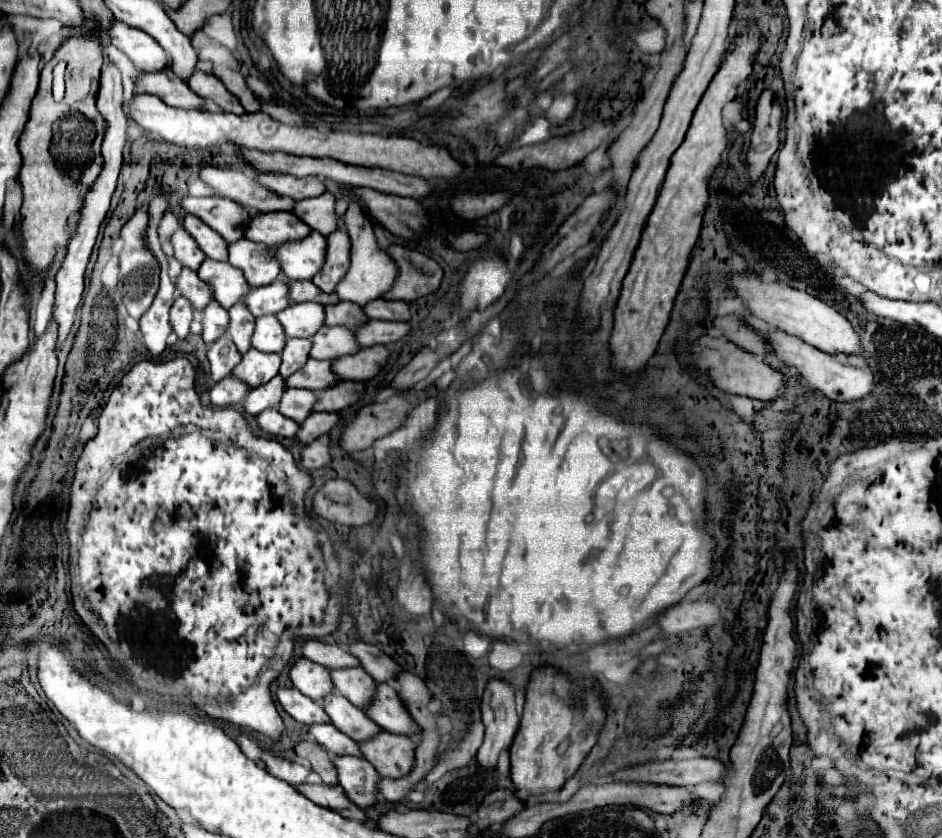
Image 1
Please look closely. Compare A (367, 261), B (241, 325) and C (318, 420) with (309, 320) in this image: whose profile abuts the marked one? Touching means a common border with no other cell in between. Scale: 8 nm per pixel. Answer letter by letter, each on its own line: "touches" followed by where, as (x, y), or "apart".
A: apart
B: apart
C: apart

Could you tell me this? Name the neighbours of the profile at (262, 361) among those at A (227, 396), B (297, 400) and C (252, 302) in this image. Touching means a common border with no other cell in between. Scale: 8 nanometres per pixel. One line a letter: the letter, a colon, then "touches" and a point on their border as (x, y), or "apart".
A: touches (241, 380)
B: apart
C: apart

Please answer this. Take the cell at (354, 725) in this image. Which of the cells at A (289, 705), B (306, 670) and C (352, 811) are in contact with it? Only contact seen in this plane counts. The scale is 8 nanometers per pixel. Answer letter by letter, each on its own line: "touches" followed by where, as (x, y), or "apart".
A: touches (325, 711)
B: touches (326, 695)
C: apart

